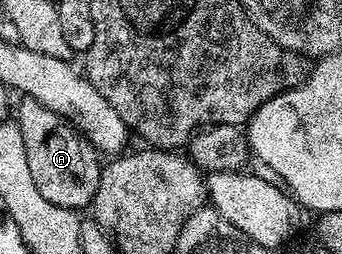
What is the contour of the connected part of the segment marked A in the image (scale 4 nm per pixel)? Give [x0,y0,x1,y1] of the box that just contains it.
[16,96,103,209]

